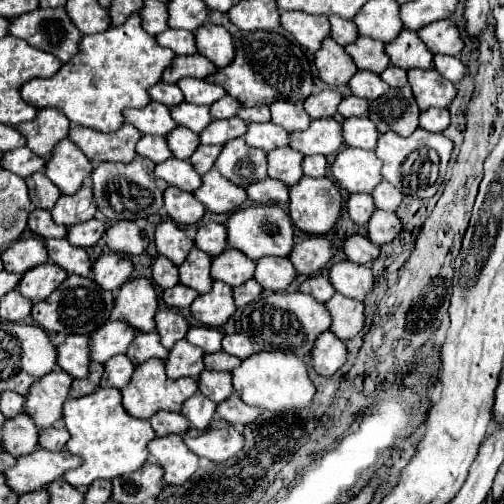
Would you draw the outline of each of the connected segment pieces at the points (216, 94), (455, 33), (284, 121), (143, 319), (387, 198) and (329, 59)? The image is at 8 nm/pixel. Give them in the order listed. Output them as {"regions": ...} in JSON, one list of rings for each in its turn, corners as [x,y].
{"regions":[[[[181,78],[177,82],[177,86],[181,88],[181,92],[185,96],[185,102],[189,102],[189,104],[209,106],[213,100],[217,100],[225,94],[225,90],[221,90],[221,86],[199,80],[199,78]]],[[[451,20],[433,22],[433,24],[417,30],[417,36],[423,40],[423,44],[433,54],[455,56],[463,48],[463,40],[459,36],[459,30],[457,30],[457,26]]],[[[273,102],[269,106],[271,110],[271,122],[285,128],[287,132],[295,132],[295,130],[305,130],[311,122],[309,114],[303,110],[301,104],[291,104],[291,102]]],[[[147,278],[127,280],[115,294],[111,320],[127,322],[137,328],[153,328],[153,314],[157,312],[157,294]]],[[[385,180],[379,182],[371,194],[373,194],[375,208],[381,208],[381,210],[391,210],[393,212],[403,202],[403,192],[397,190],[395,186],[391,186]]],[[[331,38],[323,40],[321,48],[315,52],[313,58],[319,80],[329,86],[345,86],[349,78],[357,72],[357,66],[349,58],[349,54],[345,54],[345,50],[337,46],[337,42],[333,42]]]]}

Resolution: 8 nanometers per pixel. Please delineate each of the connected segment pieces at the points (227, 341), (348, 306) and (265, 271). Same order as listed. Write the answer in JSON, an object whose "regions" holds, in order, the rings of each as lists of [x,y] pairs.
{"regions":[[[[235,332],[235,334],[229,334],[229,336],[225,336],[223,338],[223,350],[227,352],[227,354],[233,354],[233,356],[237,356],[237,358],[247,358],[247,356],[251,356],[255,350],[253,350],[253,344],[249,342],[249,338],[245,336],[245,334],[239,334],[239,332]]],[[[335,294],[331,300],[325,302],[325,308],[331,312],[331,332],[339,340],[353,338],[365,322],[363,316],[363,302]]],[[[266,256],[255,262],[253,278],[267,292],[277,292],[277,290],[285,290],[293,282],[295,270],[287,258]]]]}

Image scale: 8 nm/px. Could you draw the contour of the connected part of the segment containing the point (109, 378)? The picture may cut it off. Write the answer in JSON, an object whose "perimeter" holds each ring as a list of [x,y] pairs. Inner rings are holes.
{"perimeter":[[[125,354],[109,358],[105,362],[105,372],[103,372],[103,378],[101,378],[99,386],[101,388],[117,388],[117,390],[121,390],[123,386],[129,384],[133,368],[135,368],[135,364]]]}

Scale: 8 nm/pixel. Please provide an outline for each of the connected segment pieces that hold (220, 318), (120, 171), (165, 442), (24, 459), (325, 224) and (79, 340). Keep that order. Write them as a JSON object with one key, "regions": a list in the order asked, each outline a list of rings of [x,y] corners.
{"regions":[[[[221,280],[213,282],[213,288],[207,294],[199,294],[193,304],[191,304],[191,314],[195,320],[219,328],[229,320],[229,316],[235,312],[233,306],[233,296],[231,296],[231,286],[227,286]]],[[[135,156],[131,162],[99,162],[91,172],[91,188],[97,210],[105,214],[109,220],[137,220],[149,218],[163,210],[163,190],[165,182],[155,178],[155,164],[143,156]]],[[[167,434],[157,436],[149,442],[149,454],[157,464],[165,470],[165,482],[167,484],[183,484],[191,474],[197,470],[197,456],[191,454],[189,448],[185,448],[181,436]]],[[[37,448],[31,454],[19,456],[15,466],[5,470],[3,476],[11,490],[15,490],[17,494],[25,494],[25,492],[35,492],[43,488],[45,484],[63,476],[67,470],[77,468],[79,464],[81,464],[81,458],[69,454],[67,450],[49,452],[49,450]]],[[[303,176],[289,188],[289,214],[293,224],[307,234],[327,234],[333,230],[343,198],[329,178]]],[[[69,334],[65,342],[57,346],[57,366],[71,374],[71,378],[85,378],[89,374],[89,336]]]]}

